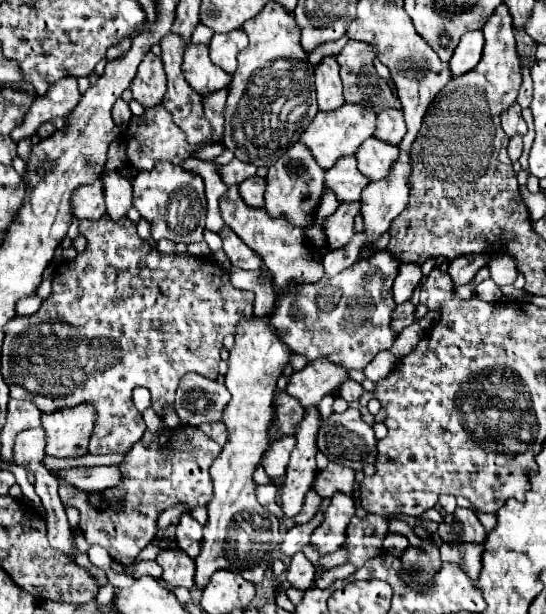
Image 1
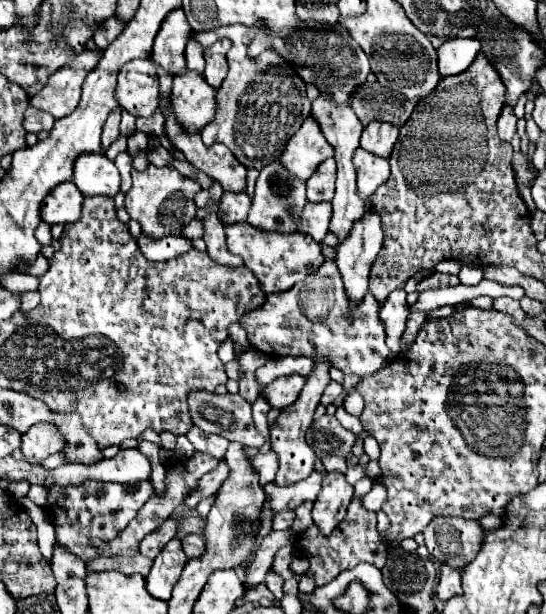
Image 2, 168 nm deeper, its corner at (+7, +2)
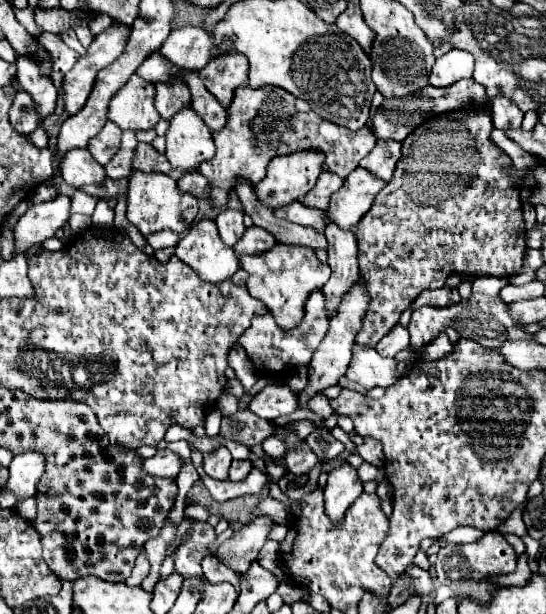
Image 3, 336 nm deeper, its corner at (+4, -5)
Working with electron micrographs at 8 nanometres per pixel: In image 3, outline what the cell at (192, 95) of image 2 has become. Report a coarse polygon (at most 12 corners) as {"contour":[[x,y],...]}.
{"contour":[[193,108],[175,114],[165,138],[169,164],[199,168],[215,154]]}

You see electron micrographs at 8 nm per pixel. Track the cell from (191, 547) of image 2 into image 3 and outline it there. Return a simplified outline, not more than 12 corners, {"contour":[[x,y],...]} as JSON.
{"contour":[[215,556],[203,558],[205,578],[229,582],[239,592],[239,574]]}

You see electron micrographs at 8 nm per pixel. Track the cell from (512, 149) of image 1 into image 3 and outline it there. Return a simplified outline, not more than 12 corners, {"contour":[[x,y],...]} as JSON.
{"contour":[[499,94],[491,100],[493,126],[521,128],[523,112]]}

